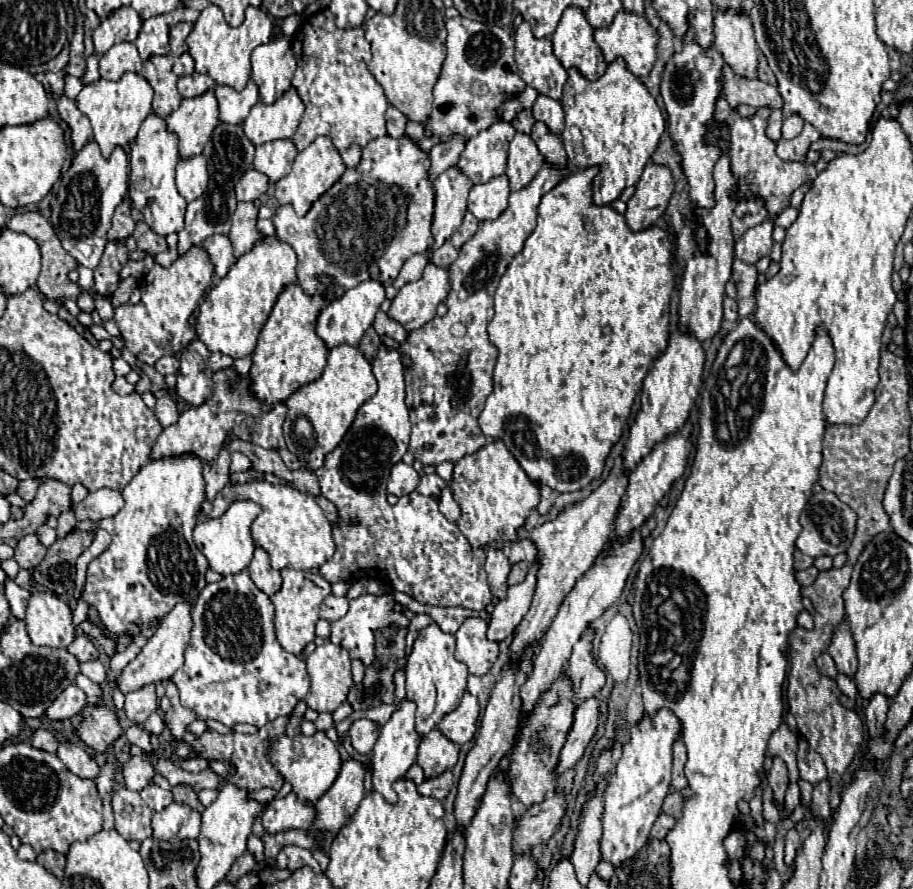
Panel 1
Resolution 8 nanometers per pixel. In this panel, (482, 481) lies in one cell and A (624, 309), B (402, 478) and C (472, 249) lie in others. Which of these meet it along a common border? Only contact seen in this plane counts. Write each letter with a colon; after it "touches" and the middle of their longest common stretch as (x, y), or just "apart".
A: touches (516, 459)
B: apart
C: touches (472, 453)

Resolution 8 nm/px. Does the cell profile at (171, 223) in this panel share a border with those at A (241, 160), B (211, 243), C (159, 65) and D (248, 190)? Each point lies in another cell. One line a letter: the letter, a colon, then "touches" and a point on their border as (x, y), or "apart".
A: touches (183, 217)
B: apart
C: touches (158, 114)
D: apart

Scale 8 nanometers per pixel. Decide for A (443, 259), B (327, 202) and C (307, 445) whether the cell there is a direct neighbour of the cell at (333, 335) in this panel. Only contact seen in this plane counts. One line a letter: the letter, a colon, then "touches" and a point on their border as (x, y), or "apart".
A: apart
B: touches (358, 284)
C: touches (343, 343)

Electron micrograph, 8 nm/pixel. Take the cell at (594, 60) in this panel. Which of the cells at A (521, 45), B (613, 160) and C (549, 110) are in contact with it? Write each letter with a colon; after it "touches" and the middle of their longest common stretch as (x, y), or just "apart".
A: touches (556, 56)
B: touches (584, 75)
C: apart

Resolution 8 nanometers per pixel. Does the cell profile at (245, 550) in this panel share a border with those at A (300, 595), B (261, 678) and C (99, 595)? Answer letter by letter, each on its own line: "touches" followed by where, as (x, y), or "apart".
A: apart
B: touches (235, 573)
C: touches (198, 547)

